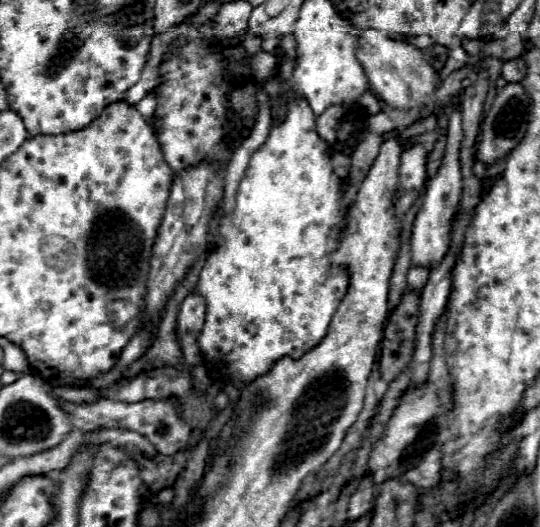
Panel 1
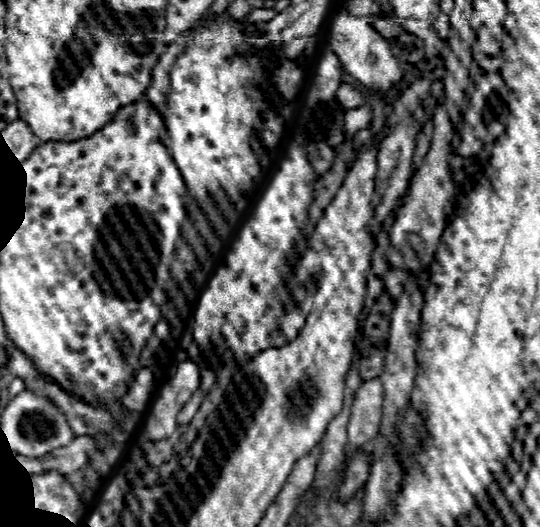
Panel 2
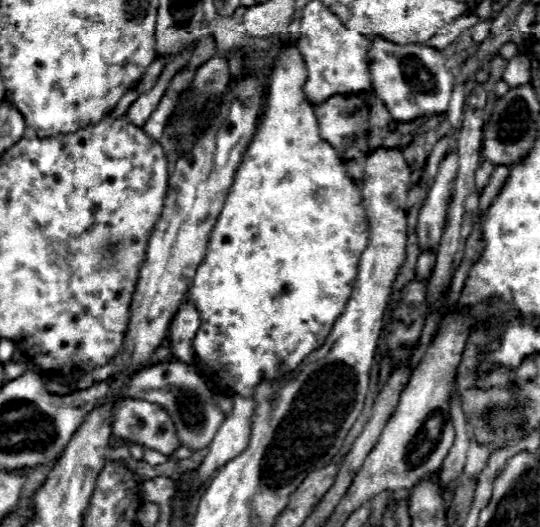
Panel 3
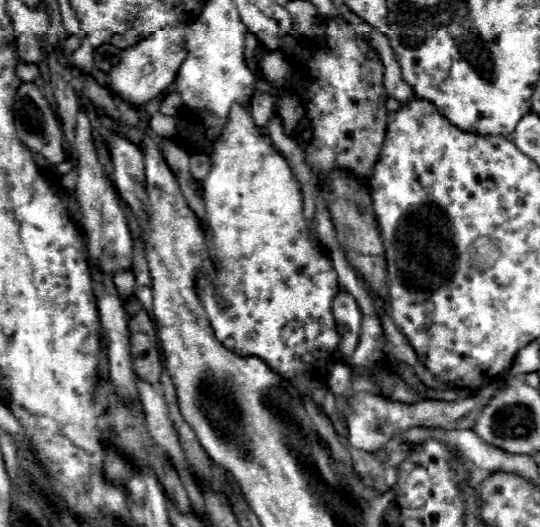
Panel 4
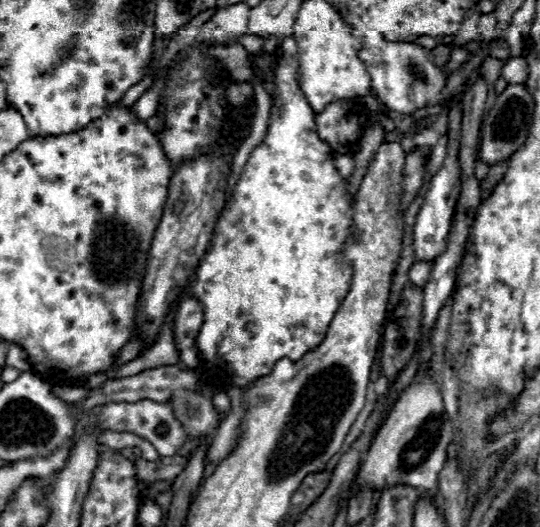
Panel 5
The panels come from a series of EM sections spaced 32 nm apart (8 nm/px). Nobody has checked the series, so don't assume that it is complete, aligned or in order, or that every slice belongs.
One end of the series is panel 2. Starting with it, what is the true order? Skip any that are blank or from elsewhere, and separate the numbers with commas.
2, 4, 1, 5, 3

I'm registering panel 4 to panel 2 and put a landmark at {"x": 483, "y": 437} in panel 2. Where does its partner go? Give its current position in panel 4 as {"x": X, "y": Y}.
{"x": 50, "y": 440}

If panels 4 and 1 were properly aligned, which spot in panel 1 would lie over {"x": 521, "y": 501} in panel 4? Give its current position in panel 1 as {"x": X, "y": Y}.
{"x": 18, "y": 501}

